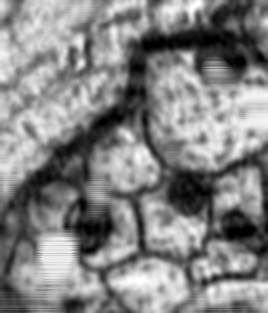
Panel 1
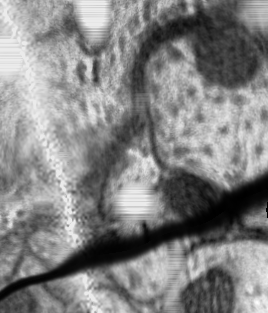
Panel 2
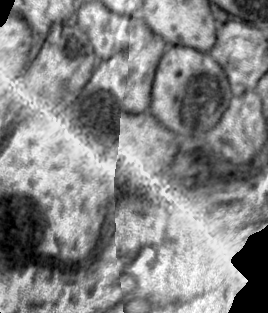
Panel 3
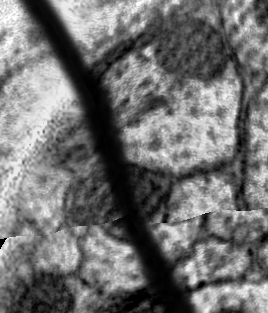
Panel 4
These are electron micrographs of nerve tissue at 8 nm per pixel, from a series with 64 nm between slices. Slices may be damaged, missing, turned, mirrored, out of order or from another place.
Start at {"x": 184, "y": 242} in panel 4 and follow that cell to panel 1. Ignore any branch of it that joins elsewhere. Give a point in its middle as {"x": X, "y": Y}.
{"x": 177, "y": 217}

